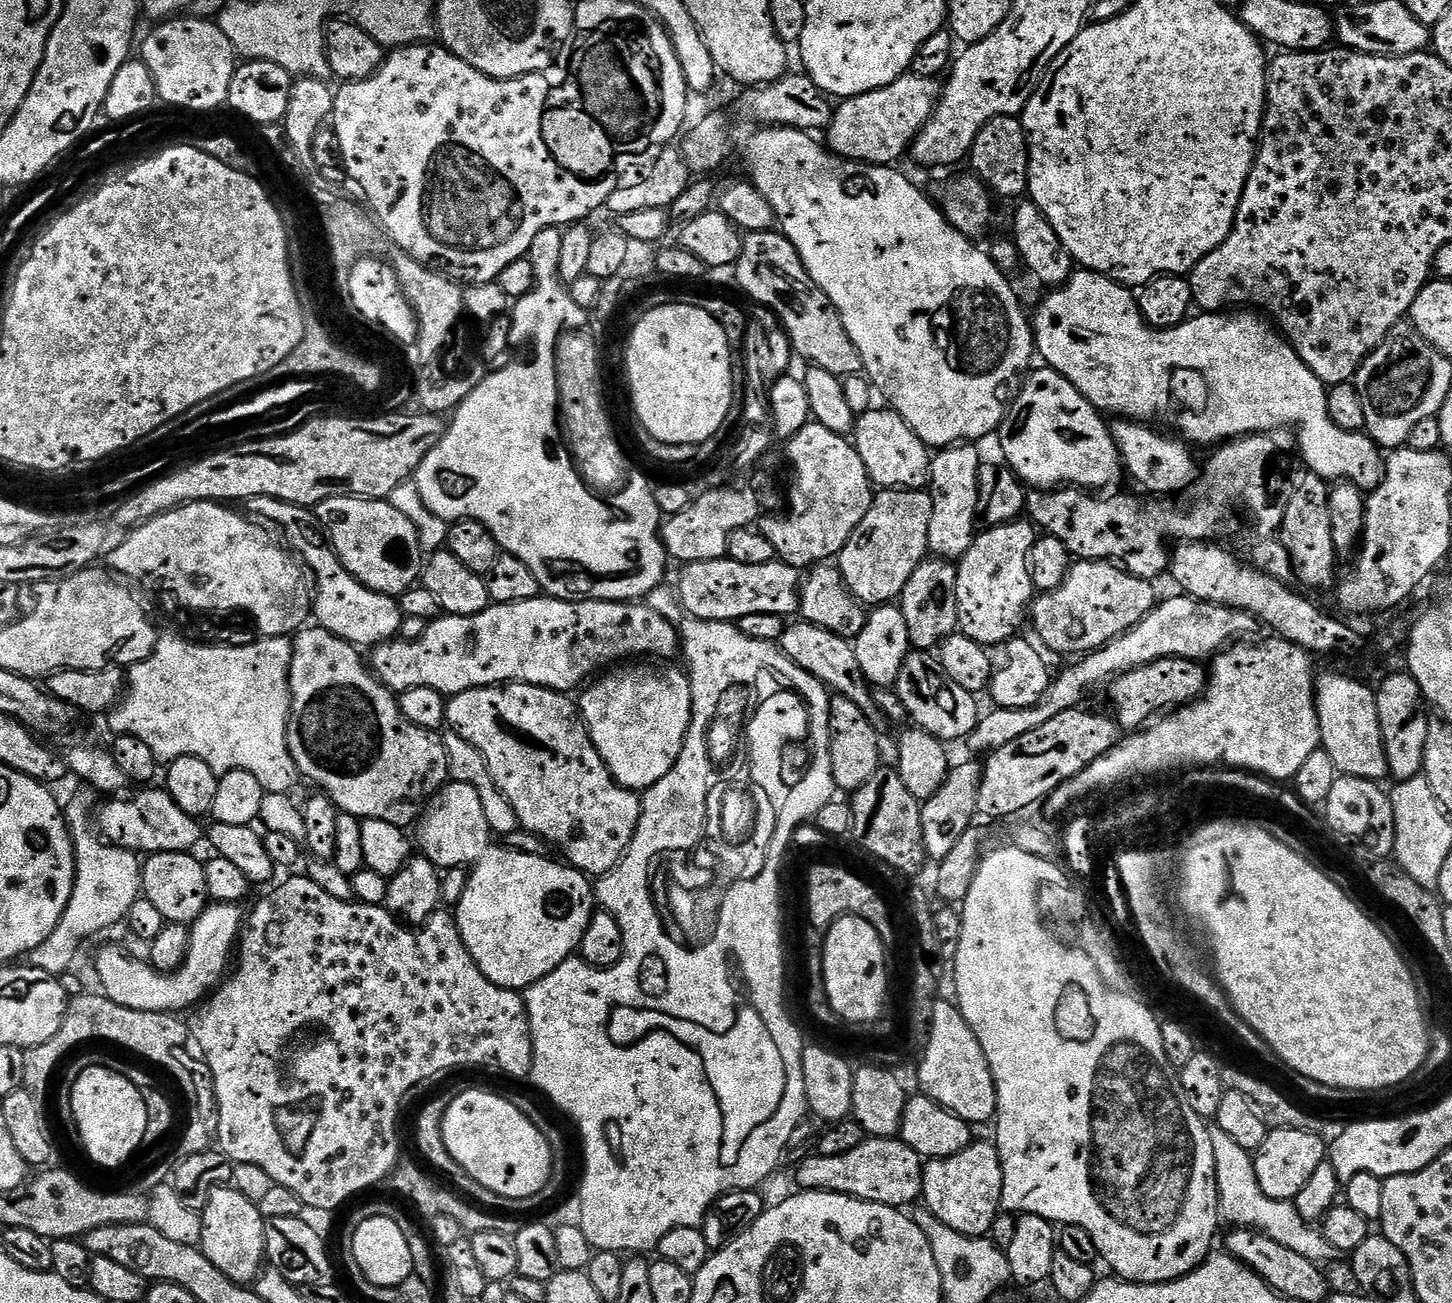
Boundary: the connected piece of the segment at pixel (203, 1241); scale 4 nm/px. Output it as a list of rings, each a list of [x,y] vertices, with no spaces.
[[[231,1186],[215,1188],[203,1210],[204,1229],[198,1245],[200,1251],[230,1278],[239,1284],[251,1285],[262,1271],[266,1260],[264,1250],[264,1215],[250,1198]]]

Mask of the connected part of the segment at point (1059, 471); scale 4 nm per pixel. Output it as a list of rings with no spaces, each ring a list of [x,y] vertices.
[[[1040,366],[1029,371],[1021,383],[1016,399],[1004,421],[1000,423],[1000,452],[1003,463],[1007,464],[1025,485],[1032,490],[1055,490],[1065,486],[1083,488],[1085,490],[1104,490],[1107,484],[1112,484],[1122,476],[1122,461],[1120,451],[1116,449],[1116,439],[1112,436],[1109,421],[1069,380],[1062,378],[1054,369]]]

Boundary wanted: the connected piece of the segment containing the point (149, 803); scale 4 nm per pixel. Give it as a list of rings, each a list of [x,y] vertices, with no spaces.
[[[148,786],[133,800],[112,798],[104,809],[98,812],[98,832],[107,843],[117,845],[128,852],[151,854],[153,852],[192,852],[195,844],[202,840],[201,821],[186,814],[174,798],[163,787]]]

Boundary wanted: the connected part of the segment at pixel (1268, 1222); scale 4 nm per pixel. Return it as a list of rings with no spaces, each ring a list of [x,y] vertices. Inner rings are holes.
[[[1212,1126],[1209,1127],[1208,1133],[1210,1146],[1214,1146],[1215,1180],[1219,1190],[1221,1217],[1225,1223],[1230,1222],[1231,1227],[1249,1228],[1259,1235],[1281,1243],[1302,1258],[1308,1258],[1319,1264],[1347,1259],[1348,1254],[1331,1245],[1319,1227],[1311,1226],[1309,1221],[1301,1218],[1291,1201],[1270,1199],[1266,1198],[1266,1194],[1262,1194],[1257,1175],[1254,1174],[1253,1153],[1238,1146],[1238,1142],[1234,1142],[1234,1138],[1226,1134],[1226,1130]]]

